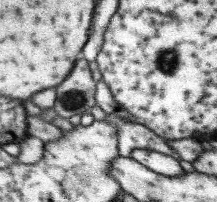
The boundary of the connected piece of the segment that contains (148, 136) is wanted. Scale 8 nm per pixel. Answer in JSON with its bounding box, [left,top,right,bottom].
[89,105,180,160]

